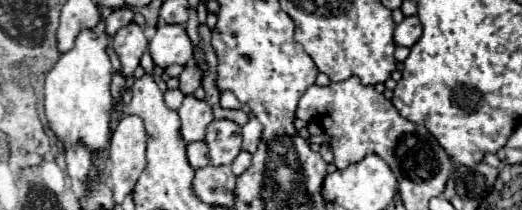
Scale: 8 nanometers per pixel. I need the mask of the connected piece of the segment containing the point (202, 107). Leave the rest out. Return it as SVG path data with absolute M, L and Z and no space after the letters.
M186 96L182 106L178 108L178 116L182 120L182 138L186 142L204 140L206 128L214 122L214 112L208 100L198 100L196 96Z

